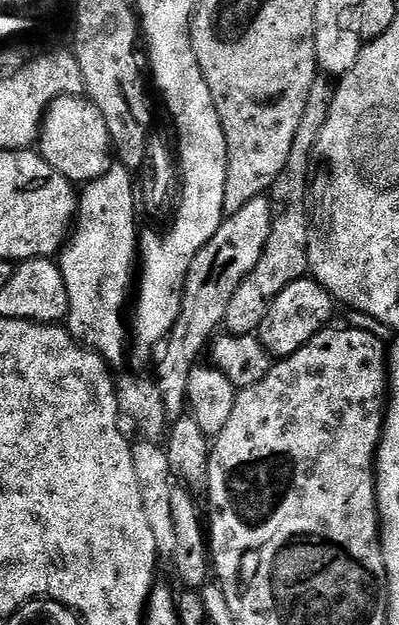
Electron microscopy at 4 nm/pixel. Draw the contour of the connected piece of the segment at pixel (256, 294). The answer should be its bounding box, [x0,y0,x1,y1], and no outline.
[224,75,334,335]

